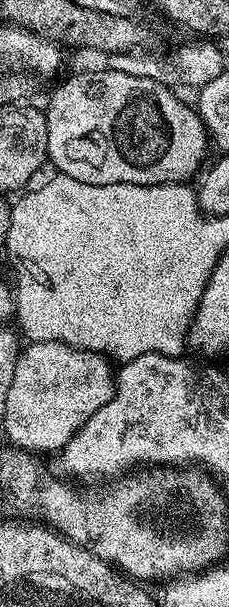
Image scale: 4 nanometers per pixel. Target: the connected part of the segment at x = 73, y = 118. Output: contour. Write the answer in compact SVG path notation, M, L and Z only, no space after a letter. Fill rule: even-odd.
M100 70L98 74L80 73L70 75L70 78L50 97L50 102L44 105L47 119L47 158L49 164L54 164L59 174L71 177L80 183L89 185L165 185L181 184L188 181L202 163L202 157L208 147L208 134L200 116L195 108L190 108L180 101L163 81L150 78L140 78L137 75L126 75L119 71Z

